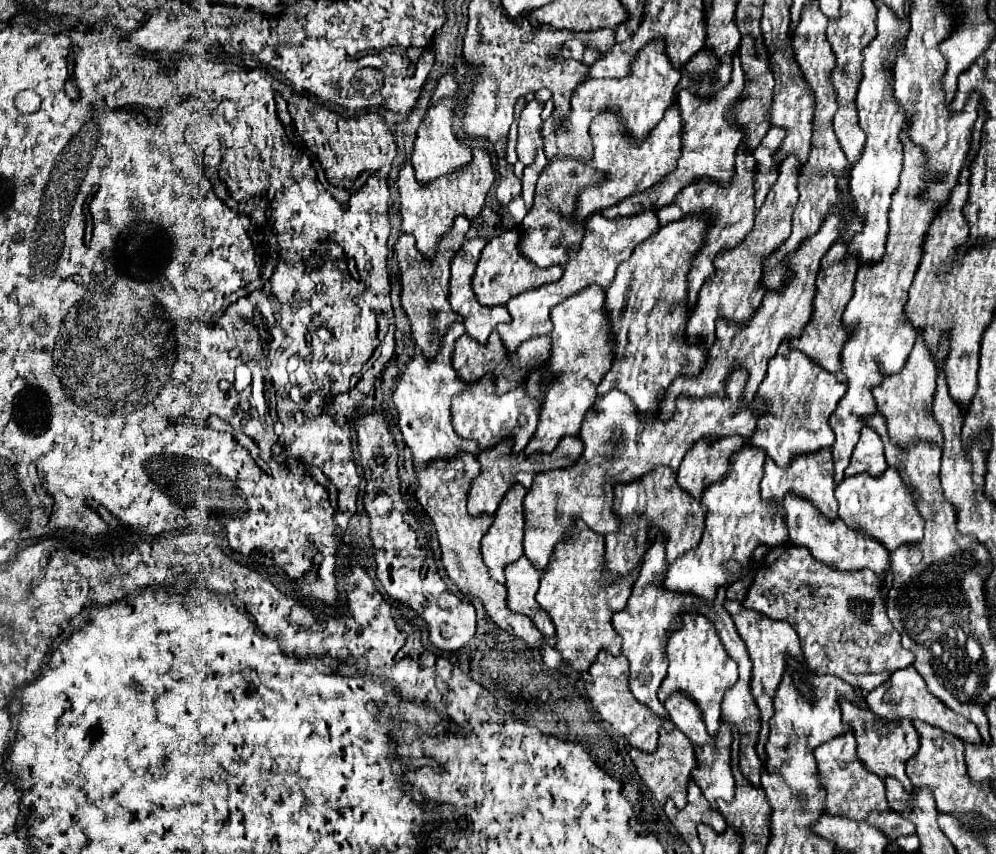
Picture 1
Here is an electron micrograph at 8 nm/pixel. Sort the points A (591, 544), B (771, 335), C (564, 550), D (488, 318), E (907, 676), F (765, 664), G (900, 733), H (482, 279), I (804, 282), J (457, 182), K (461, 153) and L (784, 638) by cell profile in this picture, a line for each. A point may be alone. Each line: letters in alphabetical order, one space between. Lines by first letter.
A C
B I
D
E
F L
G
H
J
K

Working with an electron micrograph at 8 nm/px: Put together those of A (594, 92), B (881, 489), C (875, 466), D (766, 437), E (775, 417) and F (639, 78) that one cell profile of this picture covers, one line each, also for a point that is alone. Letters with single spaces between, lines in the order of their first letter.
A F
B
C
D E

